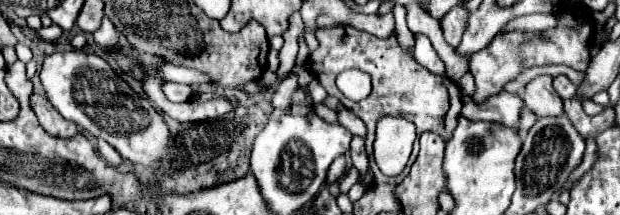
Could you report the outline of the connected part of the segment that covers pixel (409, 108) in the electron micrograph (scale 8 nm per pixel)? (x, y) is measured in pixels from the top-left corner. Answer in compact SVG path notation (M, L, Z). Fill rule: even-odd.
M337 25L317 29L315 37L319 41L319 47L309 53L305 65L309 71L313 71L313 75L319 79L319 83L325 87L329 95L337 97L347 109L355 111L355 115L367 125L367 155L371 173L381 173L373 161L373 141L375 141L375 125L383 115L395 115L413 121L413 125L417 127L417 135L421 135L423 131L435 131L445 141L451 137L461 113L461 89L451 79L431 75L427 69L417 65L413 55L399 45L395 33L387 39L379 39L355 27ZM347 67L357 67L371 75L373 91L367 99L359 103L349 101L335 87L335 77Z

